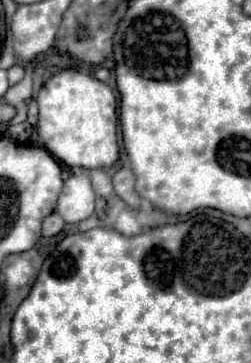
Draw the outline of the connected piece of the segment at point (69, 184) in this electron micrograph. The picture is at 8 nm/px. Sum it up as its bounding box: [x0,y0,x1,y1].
[56,174,94,224]

